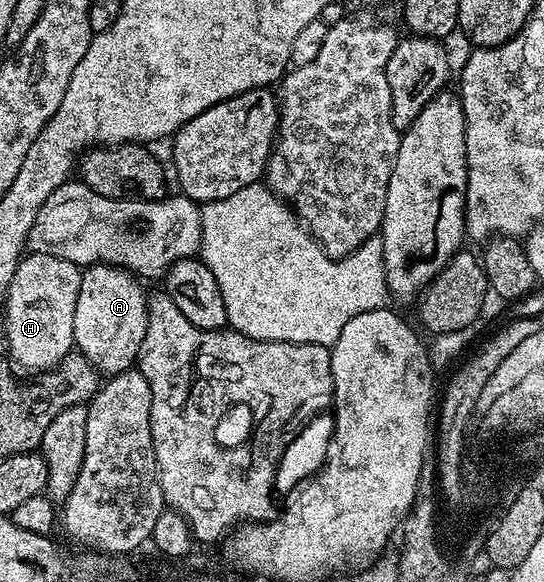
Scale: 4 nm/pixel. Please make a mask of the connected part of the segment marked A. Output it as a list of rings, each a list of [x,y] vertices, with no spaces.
[[[111,264],[90,266],[82,273],[74,307],[74,346],[101,375],[121,374],[137,365],[148,319],[148,294],[139,284],[129,271]]]

